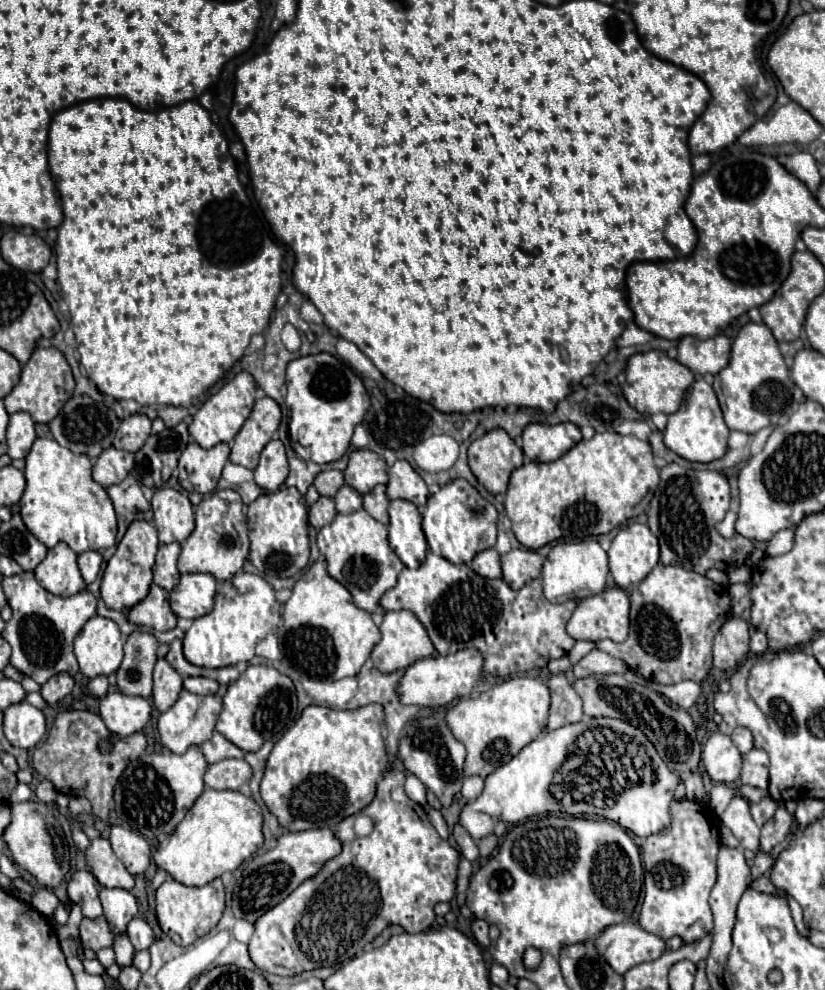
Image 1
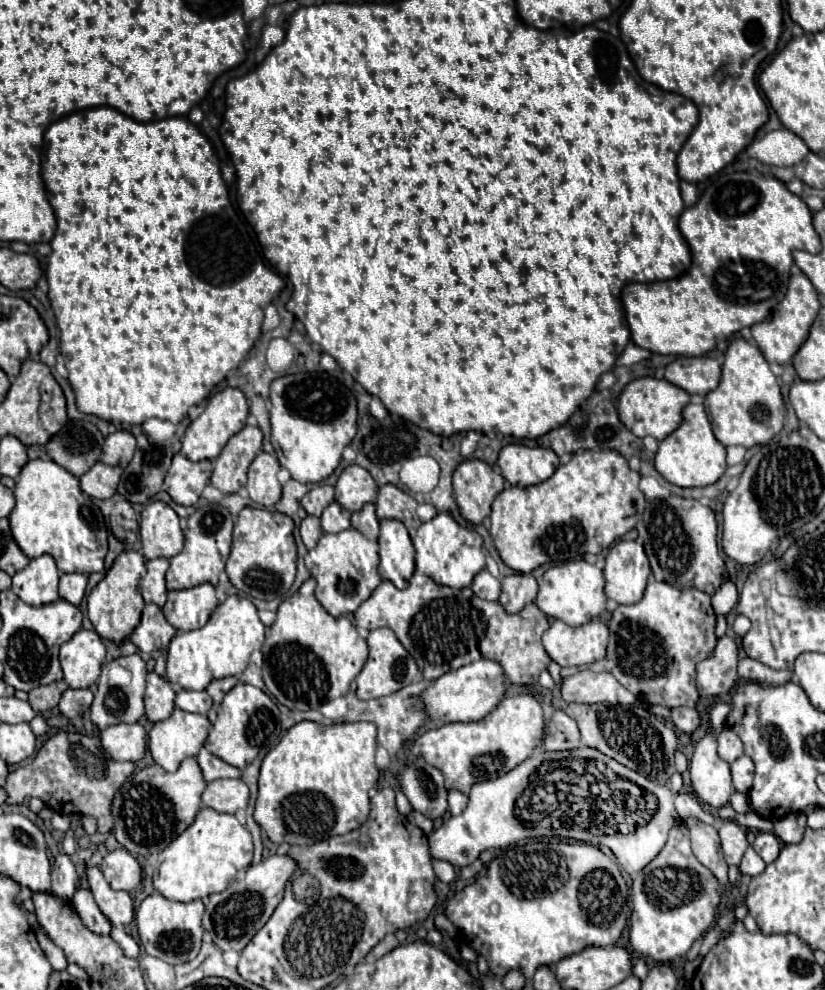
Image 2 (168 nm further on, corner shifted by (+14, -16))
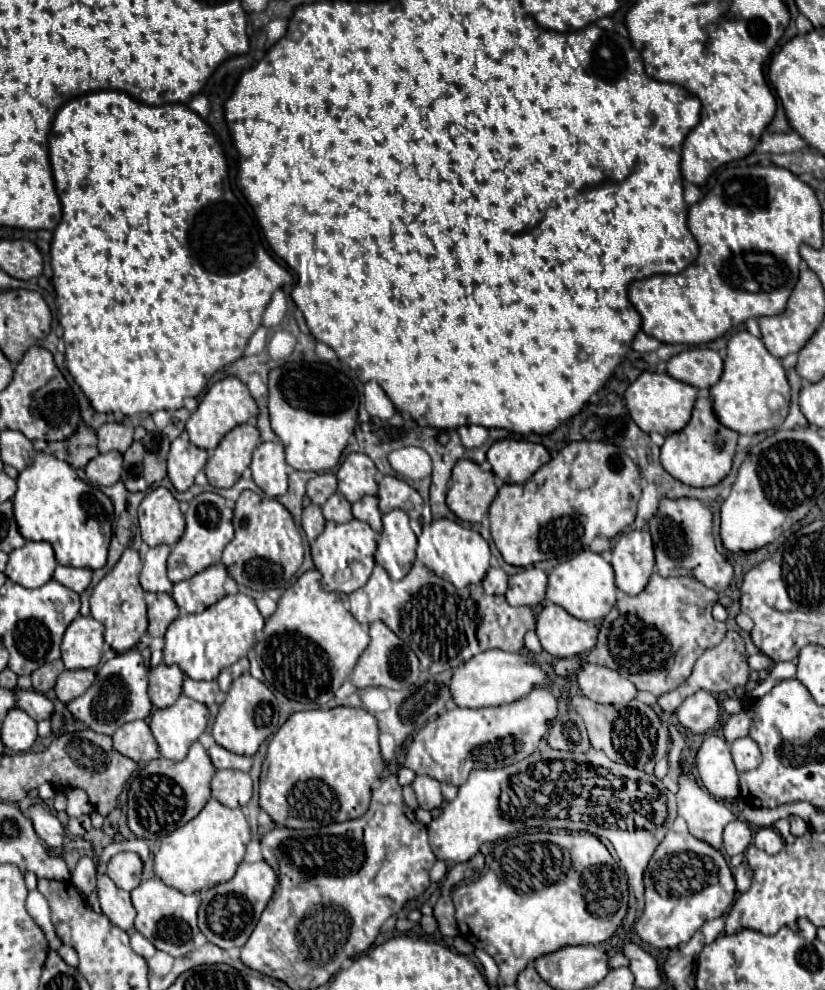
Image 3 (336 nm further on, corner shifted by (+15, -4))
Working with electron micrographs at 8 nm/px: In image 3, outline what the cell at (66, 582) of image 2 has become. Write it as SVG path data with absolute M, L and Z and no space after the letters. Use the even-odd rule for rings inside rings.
M56 566L56 572L54 572L54 578L64 584L66 588L82 594L88 584L90 584L90 578L92 578L92 572L88 568L72 568L72 566Z

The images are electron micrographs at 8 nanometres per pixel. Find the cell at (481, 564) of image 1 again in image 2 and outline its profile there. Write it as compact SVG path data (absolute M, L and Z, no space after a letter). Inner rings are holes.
M481 570L473 584L471 584L471 590L475 596L479 598L485 598L485 600L499 600L499 594L501 594L501 580L497 580L495 576L489 574L489 570Z

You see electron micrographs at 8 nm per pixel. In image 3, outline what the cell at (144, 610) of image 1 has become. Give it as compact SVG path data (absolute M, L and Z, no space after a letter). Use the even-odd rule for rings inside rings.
M146 594L146 604L148 604L148 630L146 634L156 638L156 636L164 636L166 628L170 626L170 622L174 618L178 618L180 610L174 604L170 594Z

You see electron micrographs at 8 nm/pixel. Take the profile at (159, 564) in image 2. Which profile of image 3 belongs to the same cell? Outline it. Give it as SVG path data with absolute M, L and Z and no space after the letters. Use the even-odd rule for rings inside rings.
M154 546L144 556L140 584L146 592L170 592L172 590L172 582L166 576L168 554L170 554L170 546Z

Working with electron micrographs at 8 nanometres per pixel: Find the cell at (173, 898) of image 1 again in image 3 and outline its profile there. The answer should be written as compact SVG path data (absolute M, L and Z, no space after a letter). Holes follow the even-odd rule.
M154 876L132 890L132 904L138 912L134 928L158 950L164 950L174 958L184 956L192 950L192 938L198 932L196 912L200 906L200 892L182 894L180 890L166 886L160 878Z

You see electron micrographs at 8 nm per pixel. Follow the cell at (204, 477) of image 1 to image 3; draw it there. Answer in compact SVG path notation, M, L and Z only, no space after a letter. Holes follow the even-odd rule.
M182 432L168 452L168 478L176 490L184 492L194 484L194 476L206 466L208 452L194 446L188 434Z

